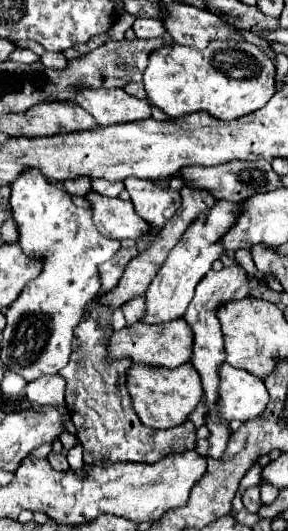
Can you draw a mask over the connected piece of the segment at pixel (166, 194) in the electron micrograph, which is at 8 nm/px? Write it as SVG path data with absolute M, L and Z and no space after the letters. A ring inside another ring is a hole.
M141 178L125 180L125 188L131 194L135 212L149 224L147 236L151 238L141 238L141 242L145 242L147 248L155 240L155 236L163 230L163 224L179 208L181 196L175 190L159 188L153 180L141 180Z

